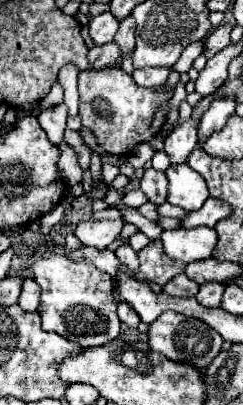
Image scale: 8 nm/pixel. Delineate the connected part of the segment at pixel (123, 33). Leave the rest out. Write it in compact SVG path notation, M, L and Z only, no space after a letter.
M128 16L128 18L124 18L120 22L120 28L116 32L114 42L120 46L120 58L124 58L124 56L134 52L136 40L134 40L134 20L132 20L132 16Z

